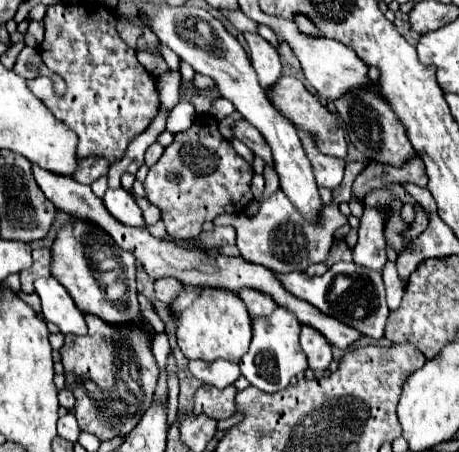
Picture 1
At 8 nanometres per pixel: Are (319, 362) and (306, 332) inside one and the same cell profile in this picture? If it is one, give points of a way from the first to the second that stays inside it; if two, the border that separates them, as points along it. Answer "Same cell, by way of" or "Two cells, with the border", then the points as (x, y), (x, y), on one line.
Same cell, by way of (316, 363), (316, 340)

